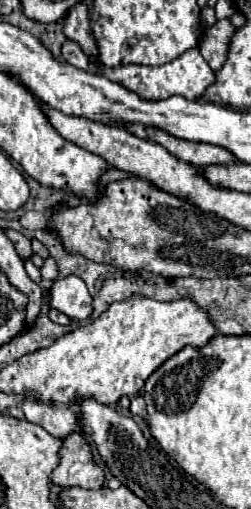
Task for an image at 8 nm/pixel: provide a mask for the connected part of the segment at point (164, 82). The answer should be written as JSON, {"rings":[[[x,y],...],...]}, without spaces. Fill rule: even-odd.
{"rings":[[[193,48],[193,50],[187,50],[185,54],[181,54],[177,60],[169,62],[169,64],[163,64],[163,66],[139,66],[139,64],[127,64],[127,66],[117,66],[117,68],[107,68],[98,62],[98,59],[94,56],[89,56],[89,62],[91,69],[113,80],[113,82],[119,82],[121,86],[125,86],[127,90],[139,94],[143,100],[163,100],[163,98],[169,98],[169,96],[183,96],[187,100],[197,100],[203,96],[203,92],[215,82],[215,72],[211,70],[211,66],[205,62],[205,58],[201,56],[199,48]]]}

